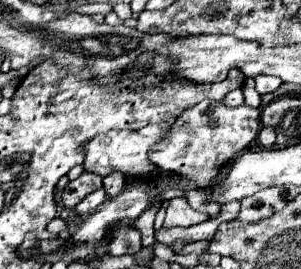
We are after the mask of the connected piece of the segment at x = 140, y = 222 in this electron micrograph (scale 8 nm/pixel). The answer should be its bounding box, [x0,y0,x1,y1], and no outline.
[133,203,159,247]

